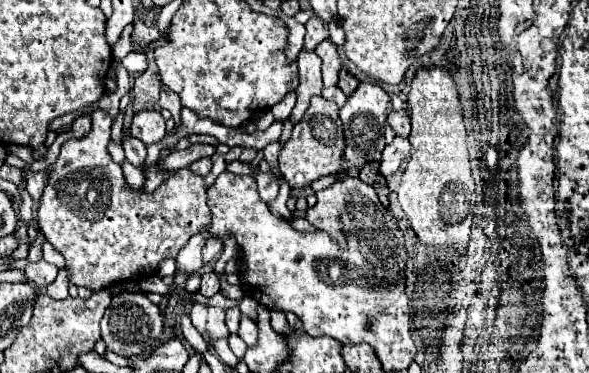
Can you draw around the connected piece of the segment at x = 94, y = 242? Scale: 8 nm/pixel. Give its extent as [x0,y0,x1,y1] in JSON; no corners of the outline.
[37,109,211,291]

